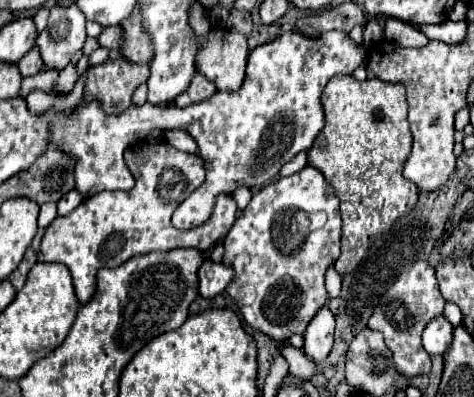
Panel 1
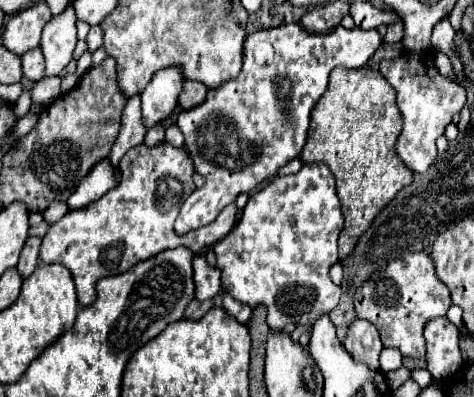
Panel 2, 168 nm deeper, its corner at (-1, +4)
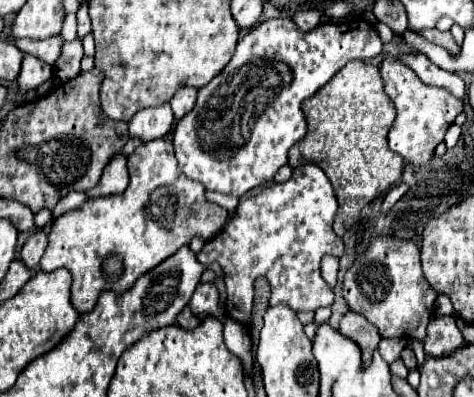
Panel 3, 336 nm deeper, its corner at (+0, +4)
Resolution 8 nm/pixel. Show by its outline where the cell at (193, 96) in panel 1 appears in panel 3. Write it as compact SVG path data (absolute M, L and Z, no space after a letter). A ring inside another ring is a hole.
M185 85L185 87L179 87L179 91L173 95L169 103L173 107L173 115L181 119L185 113L189 113L195 107L195 101L197 101L197 89Z

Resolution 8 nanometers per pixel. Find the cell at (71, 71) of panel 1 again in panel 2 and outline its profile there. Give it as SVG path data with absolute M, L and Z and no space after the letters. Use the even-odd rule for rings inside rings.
M44 77L30 87L34 105L48 105L60 95L60 77Z

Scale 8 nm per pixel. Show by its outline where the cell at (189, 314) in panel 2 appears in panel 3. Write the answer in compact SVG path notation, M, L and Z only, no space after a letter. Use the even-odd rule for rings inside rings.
M185 307L185 309L177 315L177 325L179 325L179 327L185 327L185 329L195 329L199 323L201 323L201 319L199 319L197 315L193 315L189 307Z

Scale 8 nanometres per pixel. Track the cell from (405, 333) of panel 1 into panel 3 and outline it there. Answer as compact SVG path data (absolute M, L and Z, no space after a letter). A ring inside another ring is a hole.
M373 239L367 253L347 271L343 297L351 311L363 315L379 329L381 337L399 337L407 341L425 339L425 329L435 313L437 301L437 293L423 277L417 245L401 239Z

